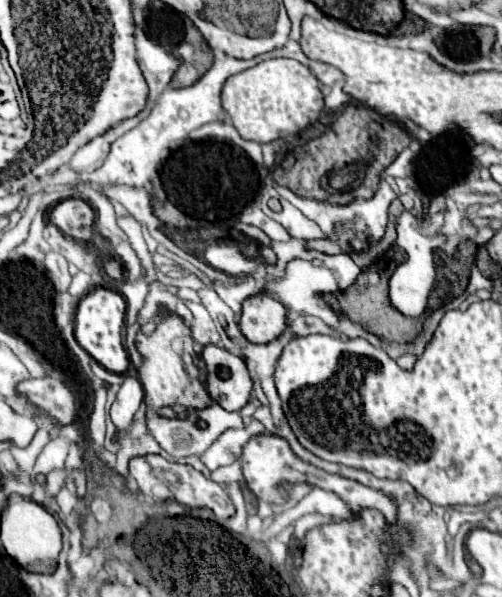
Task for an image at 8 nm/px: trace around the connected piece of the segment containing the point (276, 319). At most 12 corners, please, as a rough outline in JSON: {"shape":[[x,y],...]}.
{"shape":[[268,294],[242,306],[242,334],[266,344],[286,330],[286,310]]}

